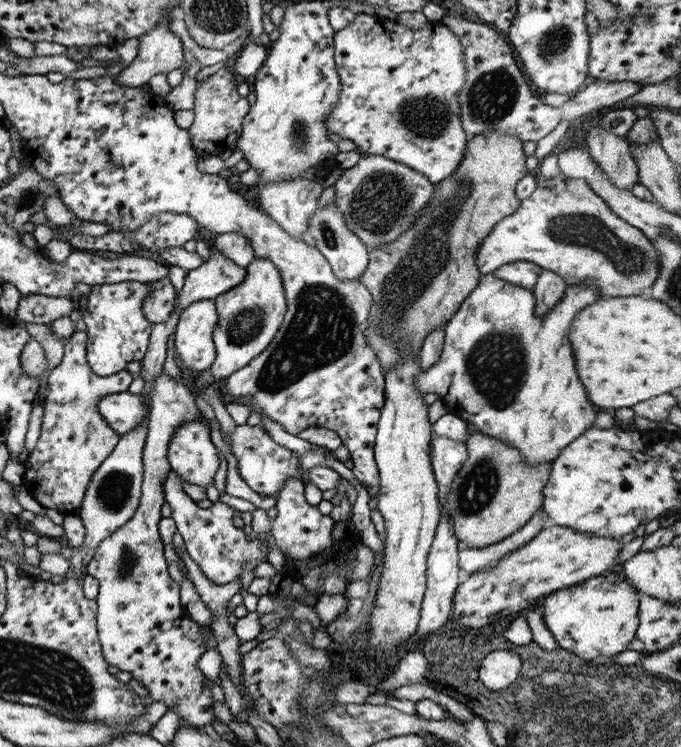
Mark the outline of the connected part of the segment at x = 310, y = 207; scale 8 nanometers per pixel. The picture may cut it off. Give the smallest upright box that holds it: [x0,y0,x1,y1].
[259,177,325,239]

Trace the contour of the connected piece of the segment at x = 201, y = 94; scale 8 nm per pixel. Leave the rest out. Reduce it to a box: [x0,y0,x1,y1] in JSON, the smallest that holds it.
[187,64,250,156]

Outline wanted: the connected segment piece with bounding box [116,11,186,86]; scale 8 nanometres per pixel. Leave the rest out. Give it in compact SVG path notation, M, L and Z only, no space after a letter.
M168 11L152 30L138 37L138 56L116 76L118 84L143 86L154 74L185 68L184 45L180 37L170 31L172 20L172 11Z

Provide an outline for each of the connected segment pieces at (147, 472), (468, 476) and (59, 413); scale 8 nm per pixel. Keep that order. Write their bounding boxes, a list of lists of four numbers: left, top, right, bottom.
[[86,372,214,729],[439,423,552,548],[22,330,133,514]]

